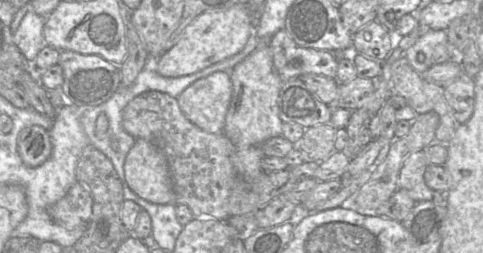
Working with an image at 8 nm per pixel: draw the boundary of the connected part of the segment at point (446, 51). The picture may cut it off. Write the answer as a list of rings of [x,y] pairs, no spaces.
[[[429,29],[405,53],[405,59],[418,73],[453,59],[453,45],[446,30]]]

